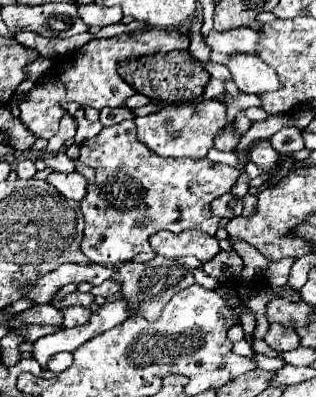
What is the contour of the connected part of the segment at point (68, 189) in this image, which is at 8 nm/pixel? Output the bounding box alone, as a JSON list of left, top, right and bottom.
[46,173,86,201]

